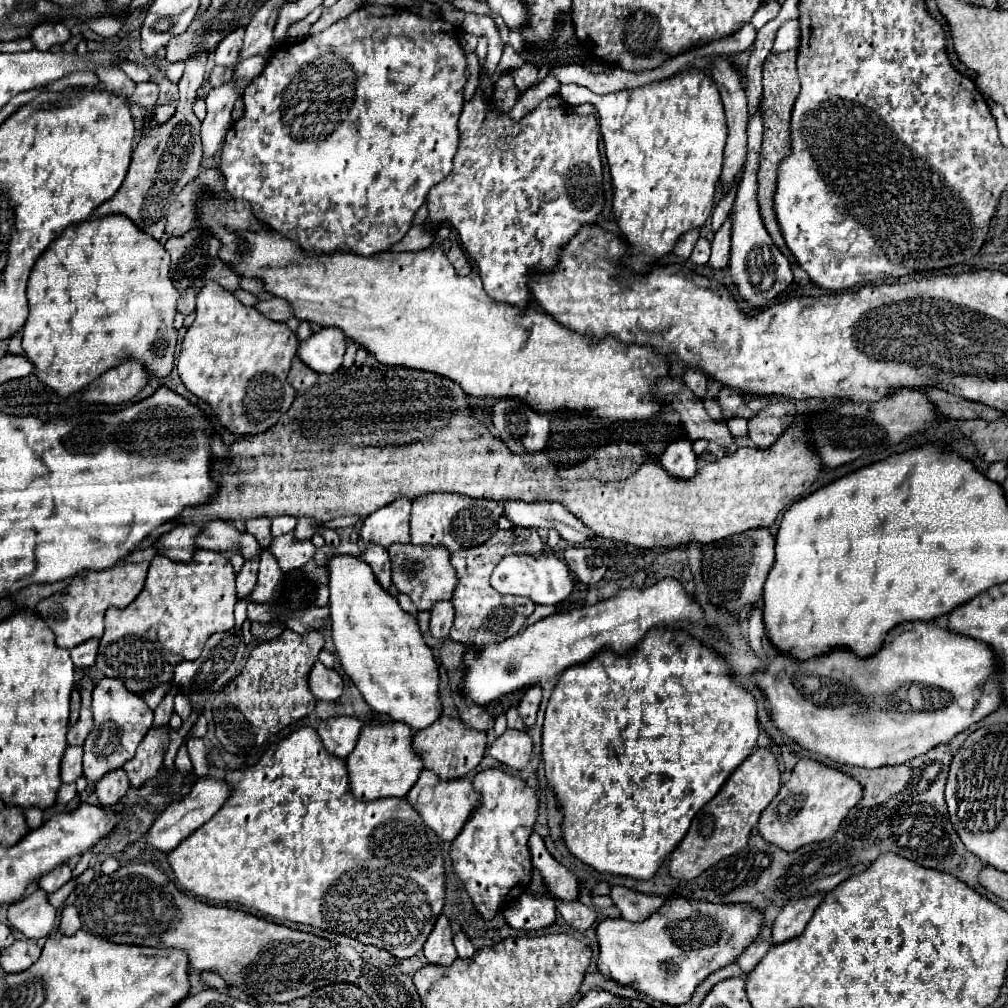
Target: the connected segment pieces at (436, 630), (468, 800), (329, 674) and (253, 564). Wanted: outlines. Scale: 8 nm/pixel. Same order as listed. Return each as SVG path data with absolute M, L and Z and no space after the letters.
M437 601L429 613L431 613L431 621L429 621L431 635L437 639L445 639L449 635L449 629L455 617L455 609L451 601Z
M423 769L421 777L417 779L417 783L411 787L411 791L405 797L423 817L423 823L427 827L431 827L439 839L443 841L453 841L463 825L469 821L471 813L481 805L481 797L479 791L473 787L473 783L469 779L451 779L451 781L443 781L439 777L435 777L435 773Z
M317 661L309 673L309 687L319 701L337 701L343 693L343 677Z
M255 557L255 561L245 561L243 569L237 575L239 599L247 599L253 593L257 585L257 569L259 569L259 557Z

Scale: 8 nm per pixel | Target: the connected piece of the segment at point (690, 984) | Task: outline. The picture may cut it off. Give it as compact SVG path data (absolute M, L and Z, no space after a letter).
M673 896L641 923L599 923L599 971L621 985L637 987L659 1003L685 1005L705 977L737 961L761 927L763 911L751 905L715 905Z

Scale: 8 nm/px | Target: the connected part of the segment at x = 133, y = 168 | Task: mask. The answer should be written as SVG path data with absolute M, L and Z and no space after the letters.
M175 115L171 121L147 129L147 133L141 137L131 153L131 165L123 185L119 187L115 197L107 199L103 205L99 205L99 209L95 209L95 217L125 215L141 231L159 239L165 231L165 217L171 201L175 201L177 193L199 175L199 165L203 157L199 125L201 121L197 117L191 121Z

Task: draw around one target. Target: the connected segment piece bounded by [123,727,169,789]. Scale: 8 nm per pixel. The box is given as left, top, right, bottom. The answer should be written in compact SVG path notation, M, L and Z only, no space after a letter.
M169 727L151 729L145 735L135 757L123 765L133 787L139 789L157 775L163 763L163 753L167 749L167 743L169 743Z

